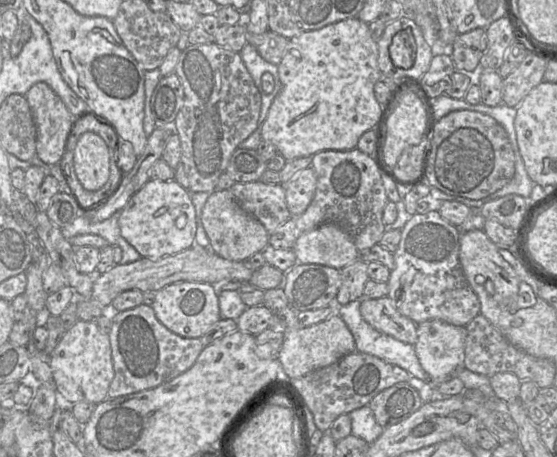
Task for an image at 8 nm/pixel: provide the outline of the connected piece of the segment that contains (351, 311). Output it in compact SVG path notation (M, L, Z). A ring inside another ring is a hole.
M361 299L337 306L337 314L351 331L356 351L373 355L387 363L397 365L411 376L429 381L415 353L414 345L404 343L374 329L360 313Z

